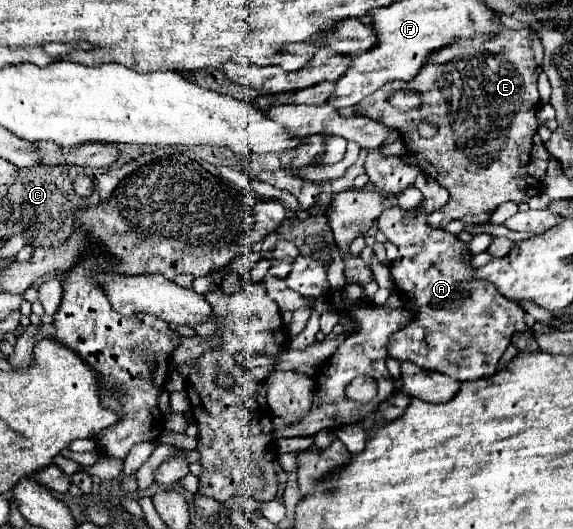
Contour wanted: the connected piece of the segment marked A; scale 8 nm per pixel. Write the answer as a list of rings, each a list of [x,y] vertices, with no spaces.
[[[418,175],[414,183],[424,199],[418,207],[402,211],[384,211],[378,217],[378,229],[398,247],[398,257],[390,263],[390,275],[396,289],[406,299],[412,319],[406,327],[390,335],[388,355],[408,359],[422,369],[438,371],[456,381],[474,381],[494,375],[504,349],[514,331],[524,331],[524,309],[502,297],[486,279],[476,279],[468,243],[460,237],[428,225],[428,215],[442,207],[442,187],[428,175]]]

